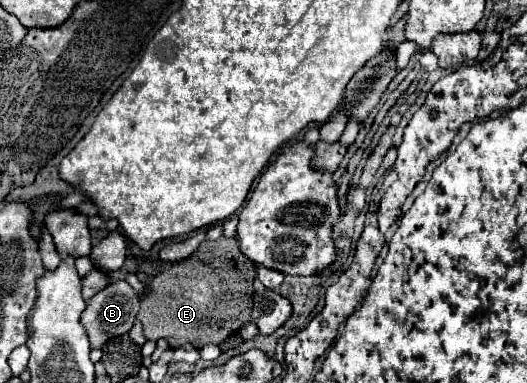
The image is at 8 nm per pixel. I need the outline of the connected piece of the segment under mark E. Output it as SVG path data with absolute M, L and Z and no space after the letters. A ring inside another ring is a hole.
M204 239L188 259L172 263L170 269L154 277L148 293L142 297L138 321L144 325L146 339L166 339L172 349L184 345L186 341L198 349L210 343L220 345L226 337L250 321L254 277L256 265L244 257L236 239ZM196 259L204 265L198 265Z

